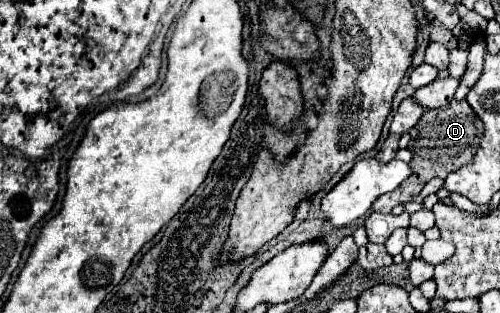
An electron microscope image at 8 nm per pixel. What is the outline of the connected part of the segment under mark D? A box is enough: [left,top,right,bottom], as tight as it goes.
[372,100,484,213]

